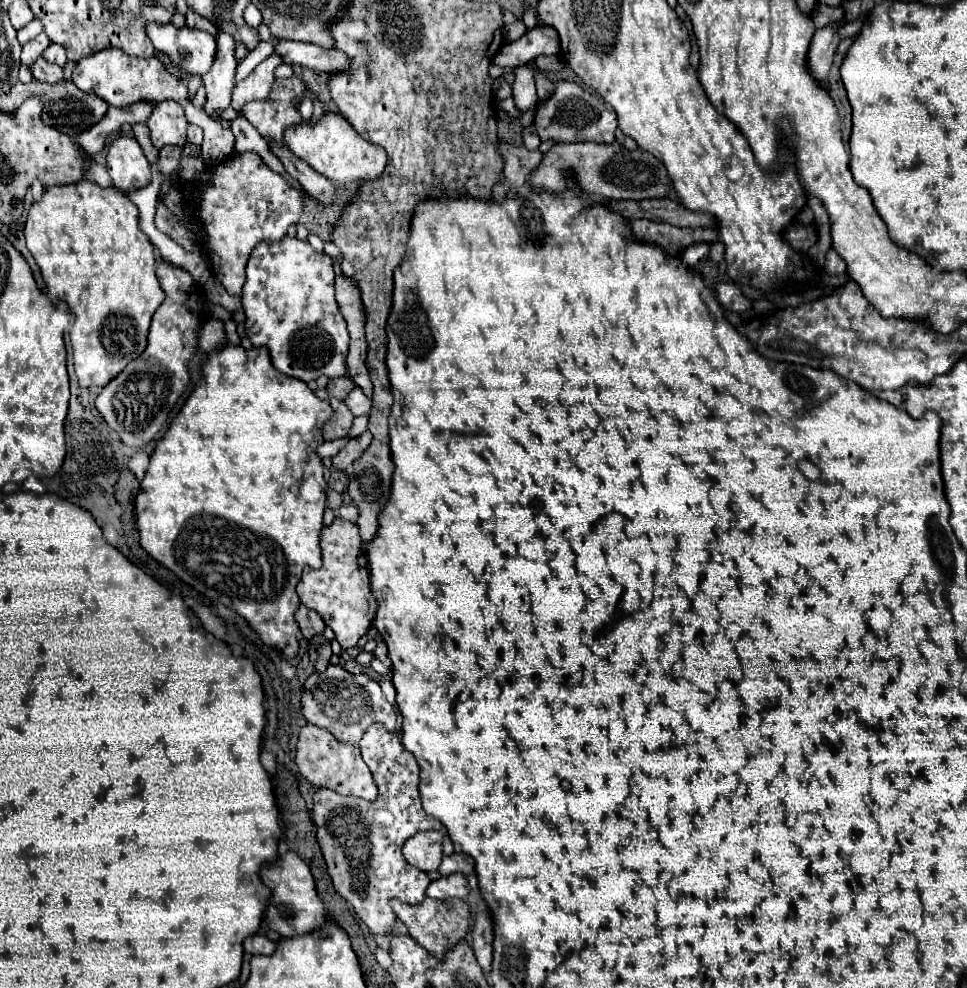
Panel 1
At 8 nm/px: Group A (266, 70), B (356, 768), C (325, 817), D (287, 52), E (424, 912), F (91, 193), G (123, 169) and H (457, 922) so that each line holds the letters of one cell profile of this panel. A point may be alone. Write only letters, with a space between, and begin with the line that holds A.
A
B
C
D
E H
F
G

